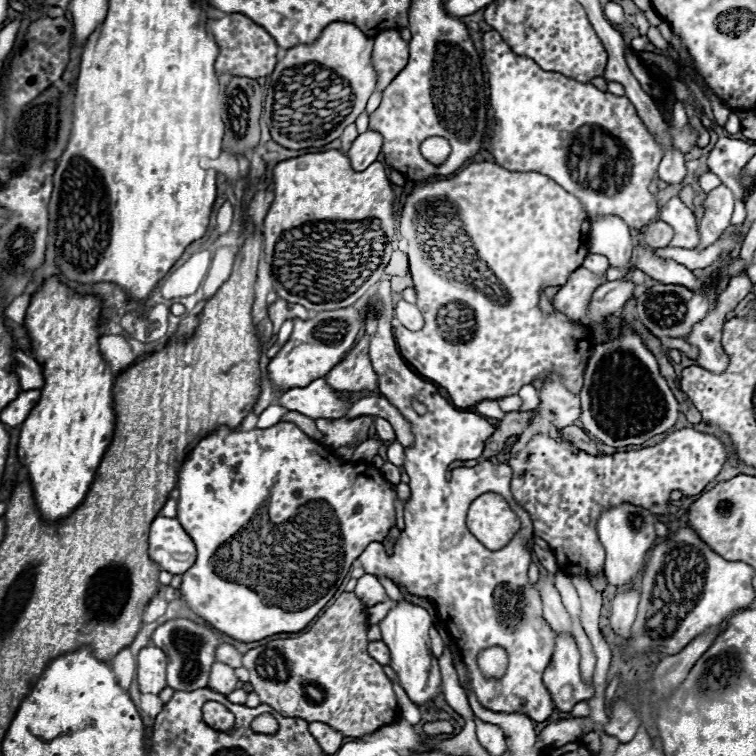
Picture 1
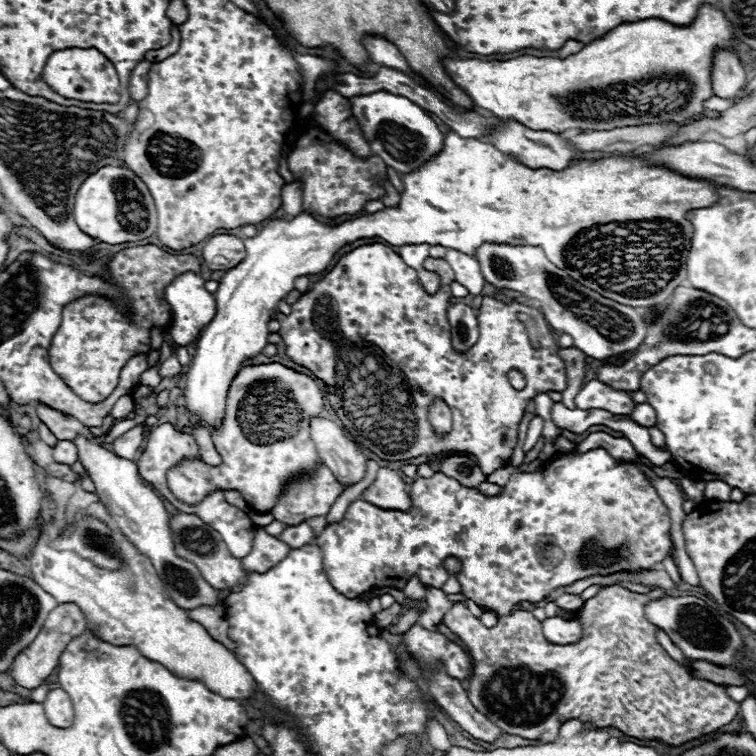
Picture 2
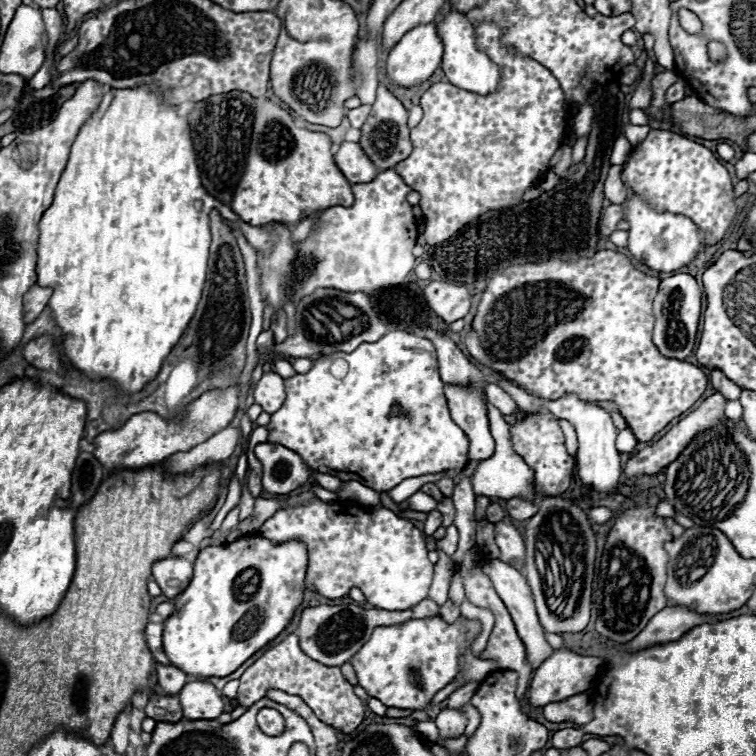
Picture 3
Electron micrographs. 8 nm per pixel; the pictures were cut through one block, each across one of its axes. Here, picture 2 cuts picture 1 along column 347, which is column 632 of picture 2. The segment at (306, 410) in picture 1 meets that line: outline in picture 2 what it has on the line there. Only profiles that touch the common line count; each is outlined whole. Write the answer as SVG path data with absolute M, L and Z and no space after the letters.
M590 380L576 396L574 400L576 408L584 408L584 410L592 410L592 408L604 408L608 412L616 412L616 414L626 414L630 416L636 402L632 400L630 392L626 390L616 390L600 380Z

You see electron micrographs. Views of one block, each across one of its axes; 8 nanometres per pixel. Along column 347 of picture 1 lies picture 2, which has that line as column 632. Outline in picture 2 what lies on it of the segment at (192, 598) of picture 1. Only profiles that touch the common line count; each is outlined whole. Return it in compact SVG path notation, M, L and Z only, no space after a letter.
M594 448L584 454L556 454L538 472L516 472L498 496L484 496L476 488L464 488L442 472L430 478L416 478L410 486L410 496L412 508L406 512L384 510L356 500L348 506L340 522L328 524L316 536L314 544L324 552L324 572L340 594L354 598L376 586L402 590L410 576L418 576L426 586L442 588L448 580L442 562L448 556L456 556L462 562L462 572L458 574L462 594L482 610L496 612L502 618L520 602L540 602L552 590L596 574L652 570L672 552L666 504L636 464L620 462L604 448Z

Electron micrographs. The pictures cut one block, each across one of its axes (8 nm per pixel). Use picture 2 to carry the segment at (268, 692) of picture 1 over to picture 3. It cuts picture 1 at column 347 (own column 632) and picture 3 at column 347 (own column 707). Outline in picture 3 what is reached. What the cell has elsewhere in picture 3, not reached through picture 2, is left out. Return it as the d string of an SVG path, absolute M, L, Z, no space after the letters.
M290 634L280 644L270 648L264 656L260 656L242 676L238 688L238 702L242 706L252 706L266 696L268 690L284 690L290 694L298 694L314 714L328 726L336 728L338 732L350 734L354 732L366 714L366 704L354 694L352 684L342 676L338 666L324 666L300 650L298 636Z

